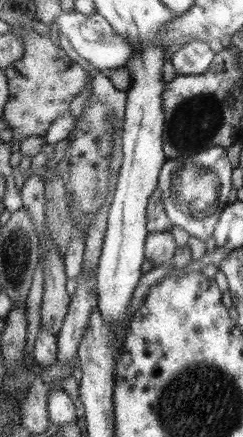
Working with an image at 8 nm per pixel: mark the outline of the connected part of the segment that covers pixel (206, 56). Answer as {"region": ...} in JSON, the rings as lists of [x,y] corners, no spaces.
{"region":[[[193,40],[172,50],[169,61],[181,75],[201,75],[208,71],[216,56],[215,51],[204,41]]]}

